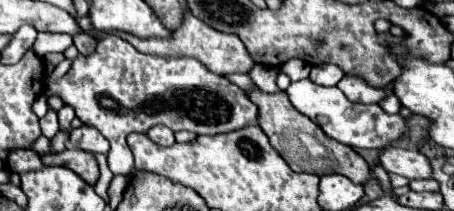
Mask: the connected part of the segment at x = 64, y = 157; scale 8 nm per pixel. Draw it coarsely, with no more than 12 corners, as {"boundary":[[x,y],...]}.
{"boundary":[[81,149],[43,155],[43,165],[63,165],[95,185],[99,165]]}

